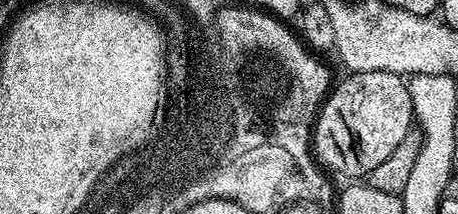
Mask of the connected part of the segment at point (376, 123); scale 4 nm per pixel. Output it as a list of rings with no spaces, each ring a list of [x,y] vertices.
[[[363,71],[362,73],[350,72],[348,76],[349,78],[346,81],[339,82],[338,80],[336,82],[335,88],[325,98],[324,104],[321,105],[316,116],[315,128],[312,130],[311,145],[315,150],[316,160],[326,170],[334,169],[335,172],[349,177],[345,179],[365,179],[368,178],[371,171],[375,171],[375,167],[379,167],[379,163],[383,163],[383,159],[387,159],[387,155],[391,155],[391,151],[395,151],[395,147],[399,147],[399,143],[403,143],[403,135],[407,135],[414,128],[413,100],[409,94],[409,82],[402,74],[392,73],[391,71]]]

